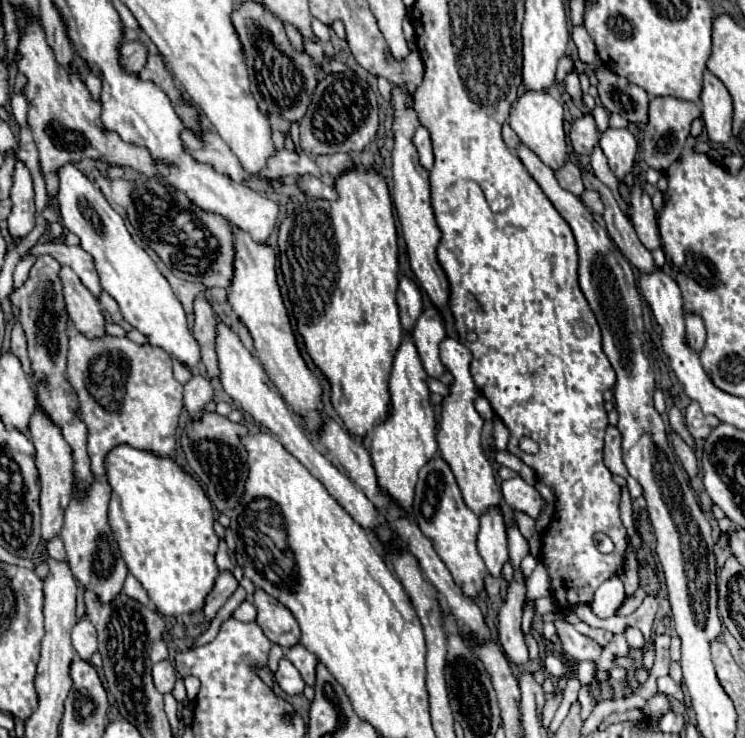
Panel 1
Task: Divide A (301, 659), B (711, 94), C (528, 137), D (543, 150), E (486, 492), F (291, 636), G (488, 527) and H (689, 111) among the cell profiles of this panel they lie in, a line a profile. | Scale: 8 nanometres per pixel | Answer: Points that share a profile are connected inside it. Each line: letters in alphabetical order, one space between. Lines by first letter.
A
B
C D
E
F
G
H

